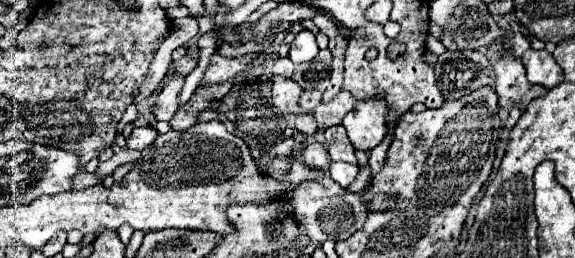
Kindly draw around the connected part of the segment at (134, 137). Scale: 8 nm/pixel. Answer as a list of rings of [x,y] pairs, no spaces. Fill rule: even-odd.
[[[139,127],[133,129],[133,133],[127,137],[127,149],[139,149],[143,151],[145,147],[149,147],[157,137],[157,131],[153,127]]]

